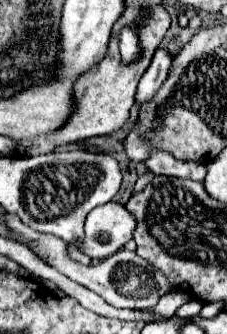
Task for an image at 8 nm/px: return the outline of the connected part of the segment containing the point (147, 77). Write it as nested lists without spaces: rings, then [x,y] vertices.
[[[160,45],[154,53],[154,59],[148,67],[148,71],[142,75],[140,79],[140,85],[138,85],[138,93],[136,93],[136,101],[142,105],[148,97],[152,97],[158,87],[164,83],[166,75],[168,75],[168,67],[172,63],[172,57],[170,57],[170,51],[168,47]]]

